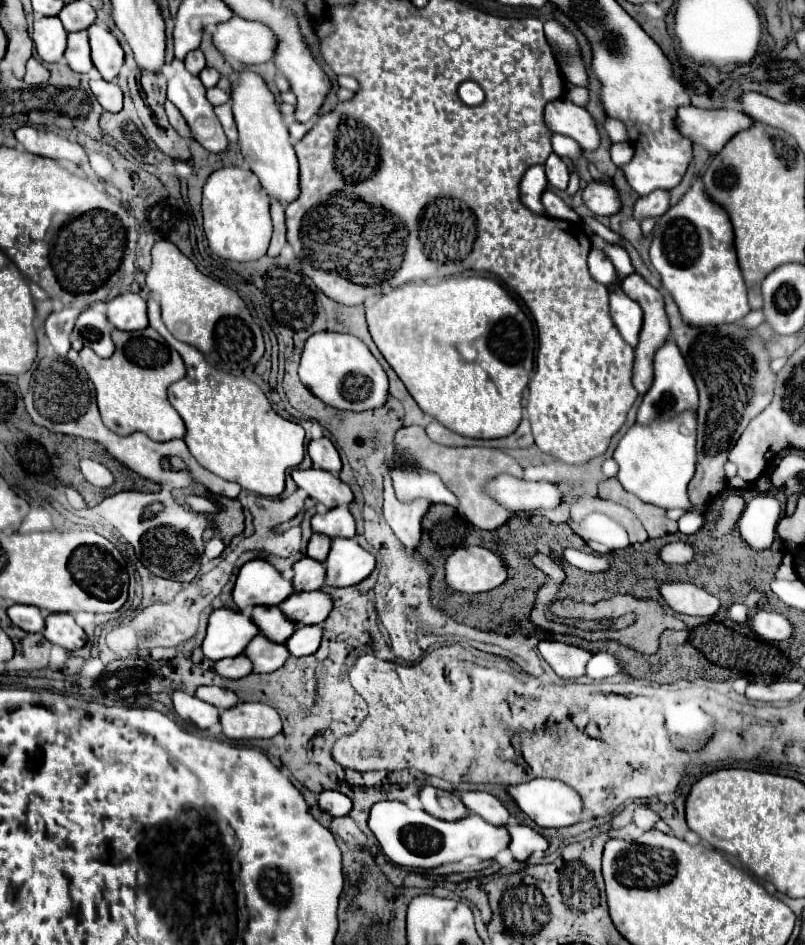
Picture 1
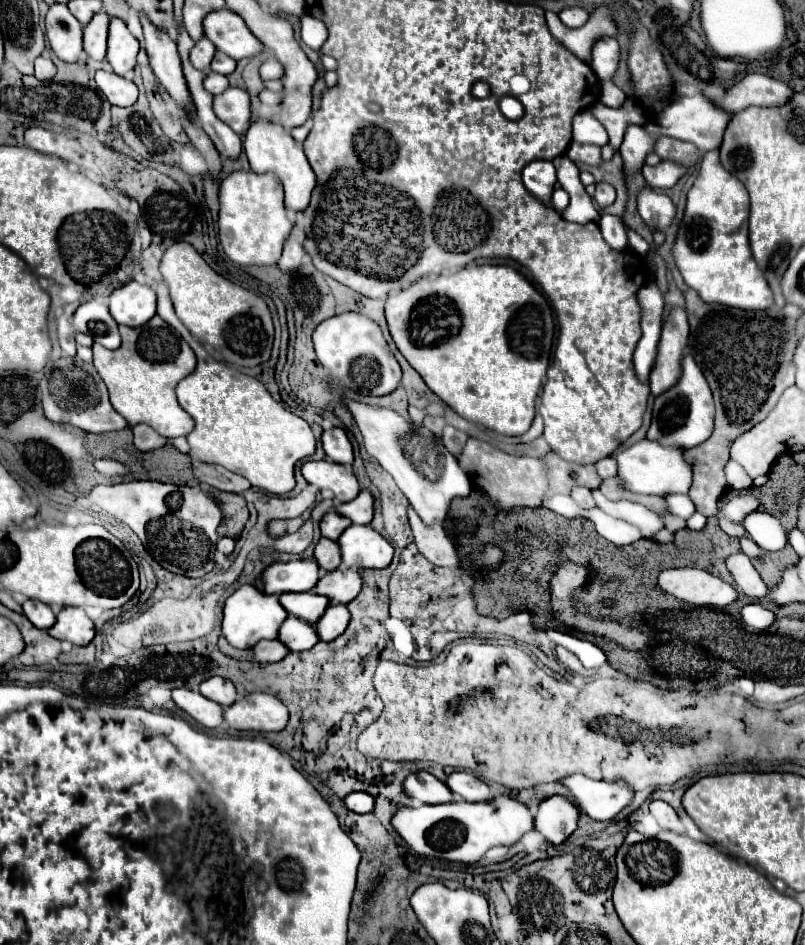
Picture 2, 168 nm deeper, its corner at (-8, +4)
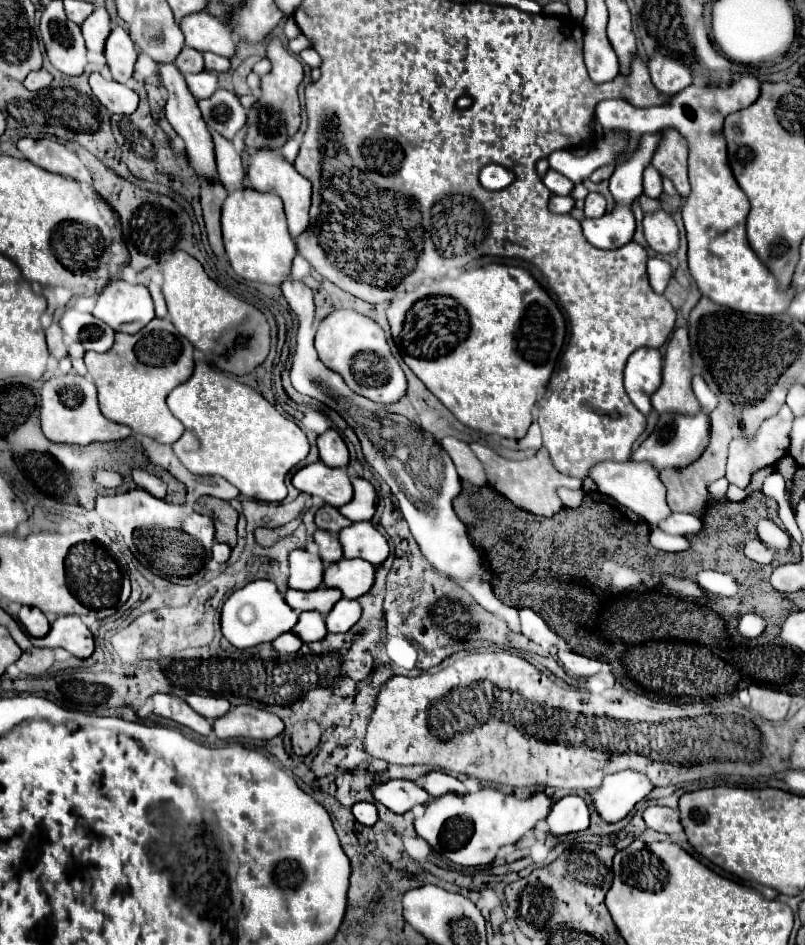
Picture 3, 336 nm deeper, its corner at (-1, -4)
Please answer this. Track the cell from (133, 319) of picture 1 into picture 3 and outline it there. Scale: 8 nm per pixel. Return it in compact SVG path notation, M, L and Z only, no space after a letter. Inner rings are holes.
M113 280L97 296L93 314L115 332L135 334L153 320L153 300L145 286Z

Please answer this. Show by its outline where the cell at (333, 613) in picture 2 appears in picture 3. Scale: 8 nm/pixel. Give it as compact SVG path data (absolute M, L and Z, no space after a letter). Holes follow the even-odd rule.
M343 598L333 606L333 610L325 618L327 632L333 632L333 634L347 632L359 620L359 616L361 616L361 606L357 604L357 600Z

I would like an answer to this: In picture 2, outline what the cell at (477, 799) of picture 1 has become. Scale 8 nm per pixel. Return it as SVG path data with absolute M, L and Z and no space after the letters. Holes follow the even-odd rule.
M452 772L446 778L446 786L452 790L456 798L464 798L468 802L482 802L492 798L486 782L482 782L470 772Z

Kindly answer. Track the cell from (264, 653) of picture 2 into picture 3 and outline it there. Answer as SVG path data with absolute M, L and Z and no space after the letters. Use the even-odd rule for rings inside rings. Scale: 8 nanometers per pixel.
M287 632L287 634L281 634L277 640L273 640L271 646L273 646L273 650L277 650L277 652L289 652L289 654L293 654L293 652L297 652L303 644L301 644L301 640L299 640L295 634Z

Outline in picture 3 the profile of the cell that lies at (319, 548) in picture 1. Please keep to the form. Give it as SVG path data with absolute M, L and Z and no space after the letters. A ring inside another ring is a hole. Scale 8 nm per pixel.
M323 506L323 508L315 514L315 524L317 524L319 530L327 530L327 532L331 532L331 534L337 534L337 532L341 532L343 528L347 528L351 522L349 522L347 518L343 518L337 508L333 508L333 506Z

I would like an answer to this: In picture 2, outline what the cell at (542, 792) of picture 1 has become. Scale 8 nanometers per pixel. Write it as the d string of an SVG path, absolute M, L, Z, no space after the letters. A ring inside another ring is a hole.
M574 774L572 778L564 778L560 782L570 788L570 796L592 820L612 820L634 798L632 786L622 778L604 782Z

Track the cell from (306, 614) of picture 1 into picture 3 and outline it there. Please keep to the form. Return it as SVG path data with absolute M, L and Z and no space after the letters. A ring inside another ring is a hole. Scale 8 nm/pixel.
M341 558L339 562L331 564L325 568L323 574L323 586L337 586L337 590L341 590L343 598L359 598L365 592L369 592L369 588L373 586L373 578L375 578L375 566L355 558L355 560L347 560Z

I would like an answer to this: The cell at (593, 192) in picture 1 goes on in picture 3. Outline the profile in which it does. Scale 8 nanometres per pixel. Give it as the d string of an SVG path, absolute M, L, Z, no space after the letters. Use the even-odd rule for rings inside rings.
M589 192L589 196L585 198L585 216L587 218L601 218L605 214L607 202L601 194L597 192Z

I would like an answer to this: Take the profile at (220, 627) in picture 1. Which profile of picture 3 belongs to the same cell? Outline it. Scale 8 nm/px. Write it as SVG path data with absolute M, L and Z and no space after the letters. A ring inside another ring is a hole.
M255 580L249 582L247 586L235 590L223 604L221 610L221 632L223 636L239 650L263 644L263 642L271 642L275 640L279 634L289 632L295 624L297 624L297 616L299 612L291 610L283 596L277 592L275 584L269 580Z

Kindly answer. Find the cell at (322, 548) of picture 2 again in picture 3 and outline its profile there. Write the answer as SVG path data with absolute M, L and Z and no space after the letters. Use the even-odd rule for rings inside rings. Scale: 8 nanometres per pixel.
M317 530L315 532L315 542L319 546L319 556L321 556L321 560L323 560L325 566L329 566L333 562L339 562L343 558L337 534L329 534L329 532Z

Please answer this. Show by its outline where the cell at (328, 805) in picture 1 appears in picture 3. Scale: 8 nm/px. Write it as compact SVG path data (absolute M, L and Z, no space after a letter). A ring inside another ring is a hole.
M357 802L351 812L363 826L373 826L377 822L377 808L371 802Z

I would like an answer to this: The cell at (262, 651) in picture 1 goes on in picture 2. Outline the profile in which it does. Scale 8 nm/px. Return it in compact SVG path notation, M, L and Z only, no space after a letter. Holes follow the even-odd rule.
M288 616L288 622L284 622L284 626L280 628L278 638L284 644L288 644L292 652L310 650L320 640L316 632L316 624L310 624L298 616Z

